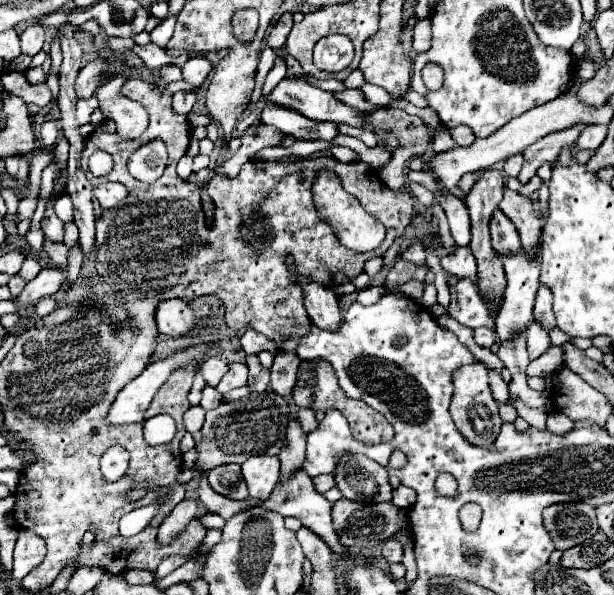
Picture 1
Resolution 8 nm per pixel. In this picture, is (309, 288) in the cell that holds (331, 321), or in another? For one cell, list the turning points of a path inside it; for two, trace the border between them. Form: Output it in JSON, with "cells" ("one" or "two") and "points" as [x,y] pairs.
{"cells":"one","points":[[322,303]]}

